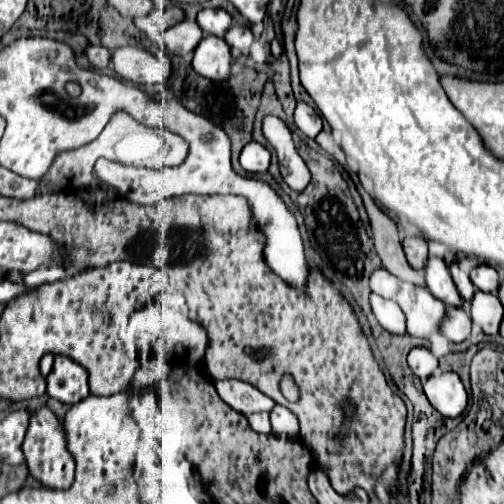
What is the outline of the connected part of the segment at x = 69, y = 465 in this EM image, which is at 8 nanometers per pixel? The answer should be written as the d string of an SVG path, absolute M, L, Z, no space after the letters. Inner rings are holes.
M41 407L39 411L33 413L25 441L23 441L23 453L25 453L29 473L37 481L41 481L43 485L53 487L53 489L69 489L71 487L73 473L75 473L75 459L67 449L67 435L65 435L63 425L57 421L57 417L47 407Z

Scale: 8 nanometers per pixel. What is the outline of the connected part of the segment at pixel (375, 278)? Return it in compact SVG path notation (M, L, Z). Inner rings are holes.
M379 267L371 273L371 279L369 279L369 285L371 285L371 291L385 297L385 299L393 299L395 297L395 289L399 289L399 279L395 275L391 275L387 269Z

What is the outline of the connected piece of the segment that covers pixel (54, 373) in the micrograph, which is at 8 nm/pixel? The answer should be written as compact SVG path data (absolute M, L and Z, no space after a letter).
M55 355L53 369L47 377L47 393L61 403L77 403L87 397L87 369L65 355Z

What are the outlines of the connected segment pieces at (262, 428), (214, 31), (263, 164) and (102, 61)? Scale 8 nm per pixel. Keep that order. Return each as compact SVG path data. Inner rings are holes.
M255 413L255 415L247 415L247 419L251 421L251 429L255 429L257 433L271 433L271 423L269 423L269 415L267 413Z
M207 7L207 9L201 9L197 13L197 23L203 29L203 33L223 37L227 33L227 29L231 27L231 15L223 9Z
M255 141L247 143L243 147L241 155L239 155L239 163L247 173L263 173L263 171L267 171L269 161L271 161L269 151L263 145L255 143Z
M89 45L85 49L85 55L89 57L89 65L93 69L105 69L109 65L109 51L105 47L93 47L93 45Z

